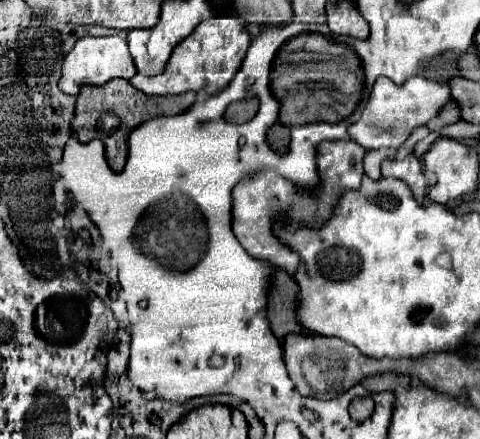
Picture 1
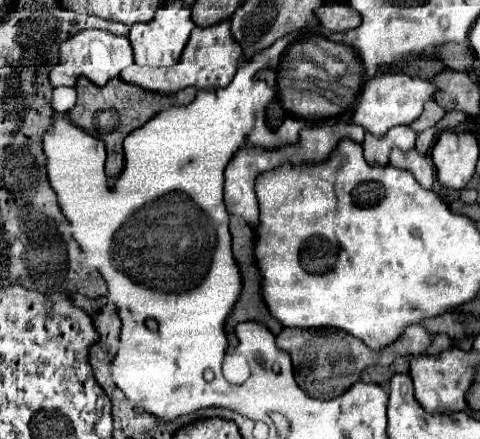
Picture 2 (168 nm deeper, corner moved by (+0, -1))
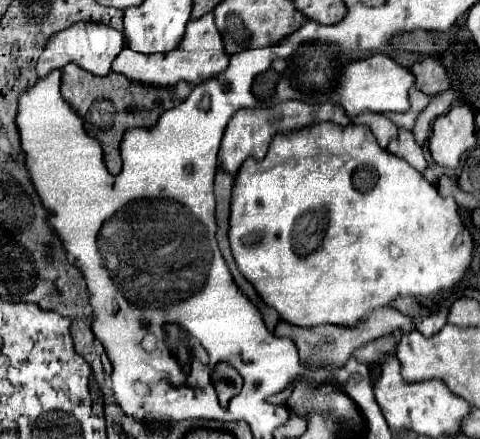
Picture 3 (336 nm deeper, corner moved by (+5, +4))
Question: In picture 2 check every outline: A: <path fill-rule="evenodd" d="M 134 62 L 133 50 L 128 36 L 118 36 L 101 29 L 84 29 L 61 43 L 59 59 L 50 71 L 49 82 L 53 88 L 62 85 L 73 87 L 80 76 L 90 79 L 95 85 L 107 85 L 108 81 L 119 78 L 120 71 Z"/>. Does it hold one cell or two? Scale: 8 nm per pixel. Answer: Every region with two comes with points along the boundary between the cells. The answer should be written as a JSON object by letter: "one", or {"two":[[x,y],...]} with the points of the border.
{"A":"one"}

